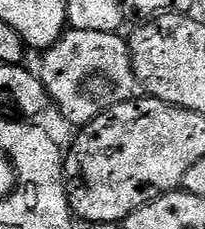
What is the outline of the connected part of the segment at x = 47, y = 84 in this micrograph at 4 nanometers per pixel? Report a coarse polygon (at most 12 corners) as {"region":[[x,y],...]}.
{"region":[[68,28],[41,58],[48,97],[74,128],[143,97],[127,39]]}

